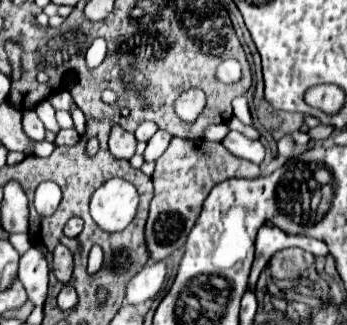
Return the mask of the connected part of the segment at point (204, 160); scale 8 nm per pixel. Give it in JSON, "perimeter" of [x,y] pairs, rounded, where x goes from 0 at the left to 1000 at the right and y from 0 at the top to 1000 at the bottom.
{"perimeter":[[[496,425],[478,468],[450,492],[450,523],[438,535],[444,609],[432,622],[432,658],[415,702],[432,806],[478,800],[496,775],[530,757],[576,658],[582,622],[594,615],[617,566],[657,548],[744,548],[744,542],[749,517],[732,498],[669,480],[628,437]]]}

